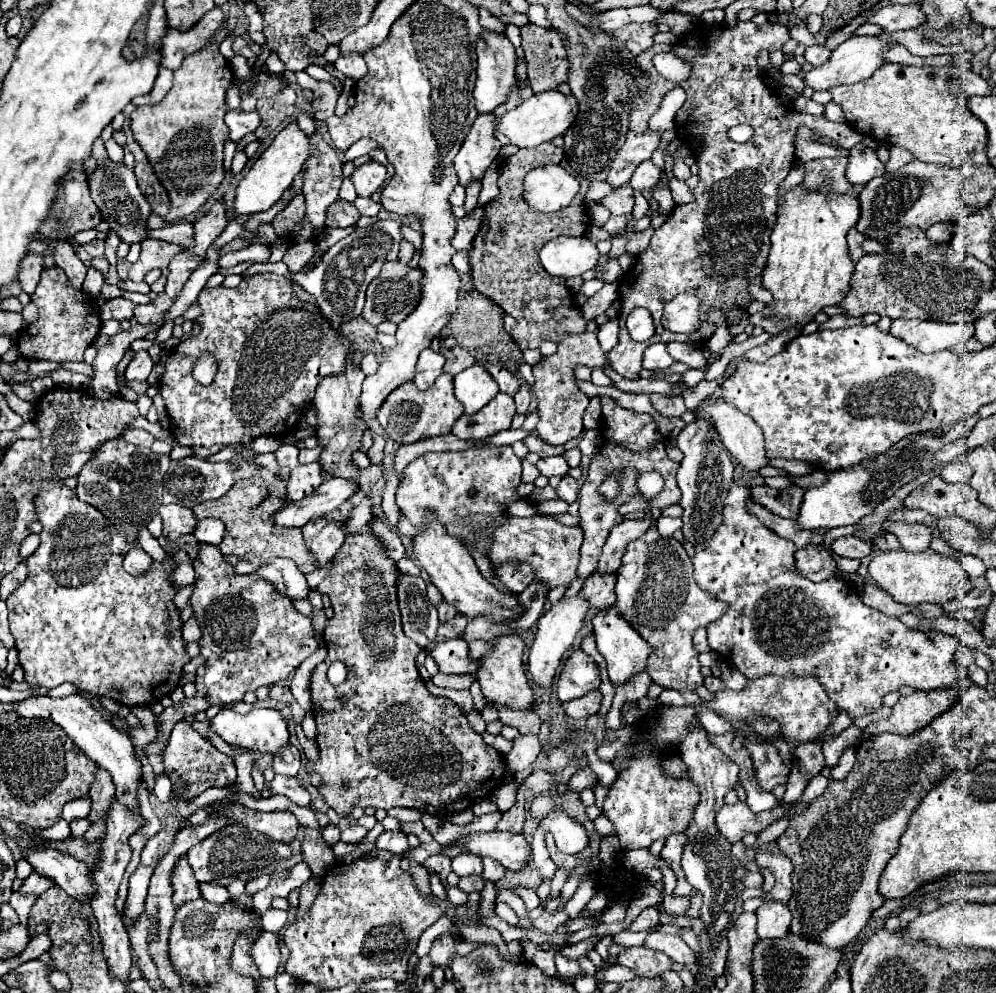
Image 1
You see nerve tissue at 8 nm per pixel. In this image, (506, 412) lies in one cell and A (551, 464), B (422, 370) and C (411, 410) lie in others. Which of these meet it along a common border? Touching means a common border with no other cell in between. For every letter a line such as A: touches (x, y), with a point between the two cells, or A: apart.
A: apart
B: apart
C: touches (455, 422)

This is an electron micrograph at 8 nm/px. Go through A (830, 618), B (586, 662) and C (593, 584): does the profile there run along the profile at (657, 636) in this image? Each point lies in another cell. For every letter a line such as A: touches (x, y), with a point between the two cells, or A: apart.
A: touches (708, 595)
B: apart
C: touches (614, 590)

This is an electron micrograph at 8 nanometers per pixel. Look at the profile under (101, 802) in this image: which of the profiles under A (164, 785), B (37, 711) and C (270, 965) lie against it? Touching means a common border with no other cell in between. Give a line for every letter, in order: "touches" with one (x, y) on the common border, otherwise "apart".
A: apart
B: touches (111, 779)
C: apart

